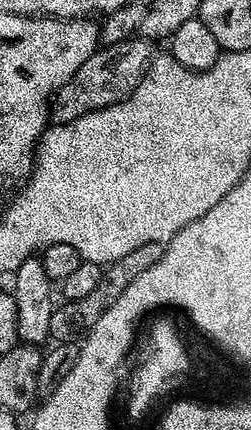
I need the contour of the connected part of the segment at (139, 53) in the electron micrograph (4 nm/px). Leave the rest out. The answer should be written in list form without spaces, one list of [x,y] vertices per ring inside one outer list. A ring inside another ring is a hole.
[[[131,38],[119,44],[99,47],[72,78],[62,83],[62,87],[52,97],[49,119],[54,124],[67,124],[89,112],[104,110],[116,102],[128,99],[148,70],[150,61],[156,55],[155,45],[145,38]]]

